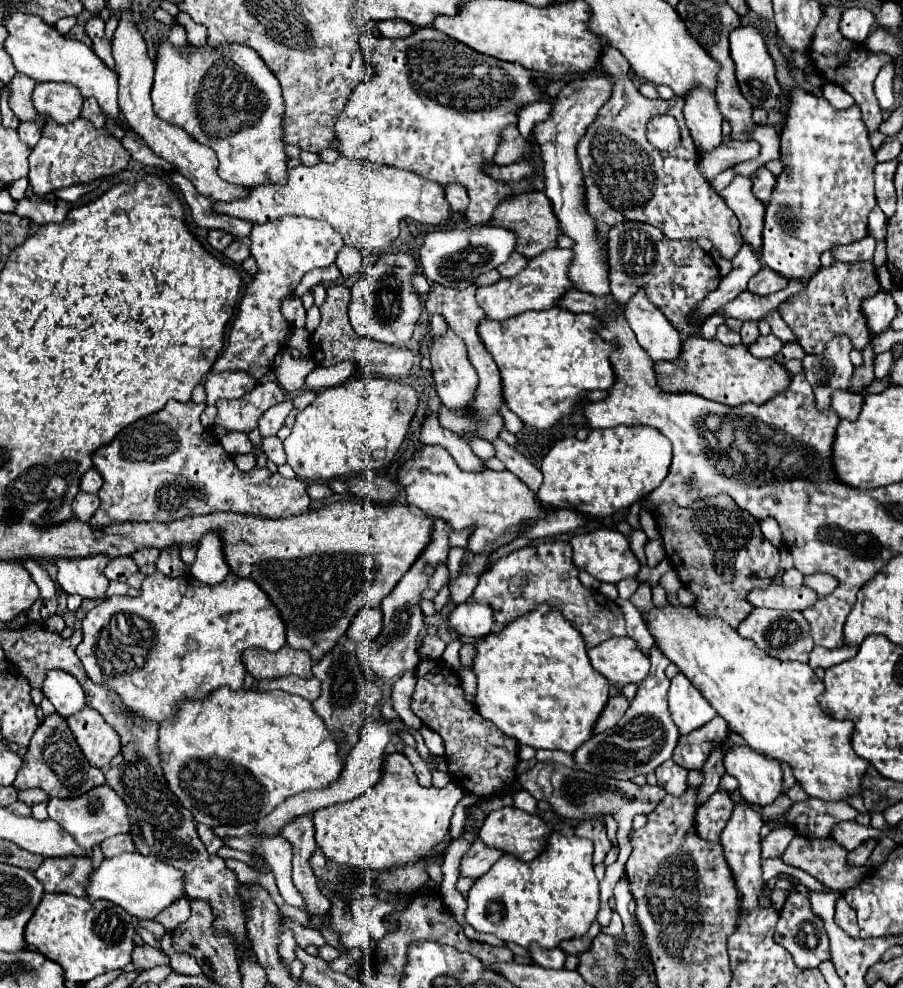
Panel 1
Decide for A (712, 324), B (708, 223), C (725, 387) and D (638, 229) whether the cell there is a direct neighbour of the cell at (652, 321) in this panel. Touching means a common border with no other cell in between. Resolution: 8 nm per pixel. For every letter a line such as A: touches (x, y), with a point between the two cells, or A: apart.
A: apart
B: apart
C: touches (676, 358)
D: touches (656, 307)

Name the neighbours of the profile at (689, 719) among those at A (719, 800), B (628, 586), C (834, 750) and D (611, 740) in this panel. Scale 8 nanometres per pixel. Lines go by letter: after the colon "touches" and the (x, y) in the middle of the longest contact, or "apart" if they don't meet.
A: apart
B: apart
C: touches (699, 692)
D: touches (669, 710)

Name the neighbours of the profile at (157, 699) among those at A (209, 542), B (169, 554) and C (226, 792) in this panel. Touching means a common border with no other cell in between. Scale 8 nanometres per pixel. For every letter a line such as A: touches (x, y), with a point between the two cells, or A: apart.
A: touches (204, 582)
B: touches (171, 576)
C: touches (201, 698)

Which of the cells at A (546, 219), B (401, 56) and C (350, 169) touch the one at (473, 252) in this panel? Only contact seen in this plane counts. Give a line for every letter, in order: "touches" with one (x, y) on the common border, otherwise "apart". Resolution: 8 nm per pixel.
A: touches (505, 228)
B: touches (476, 225)
C: touches (435, 227)

